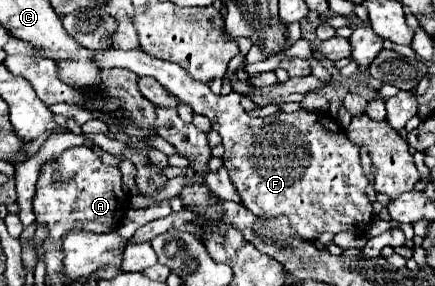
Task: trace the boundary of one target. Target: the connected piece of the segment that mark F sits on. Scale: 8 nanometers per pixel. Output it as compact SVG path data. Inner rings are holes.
M98 51L96 53L96 63L100 69L110 69L110 67L124 67L134 71L136 75L150 75L154 77L162 87L166 87L170 93L174 93L180 101L192 105L194 113L206 115L212 123L212 129L216 129L222 137L222 145L226 149L224 153L224 167L230 173L230 181L234 183L242 205L250 209L258 217L280 217L288 215L292 227L302 235L302 239L316 241L320 233L330 231L330 233L340 233L340 231L354 231L356 235L364 235L368 221L372 221L372 201L368 197L368 187L370 181L366 173L362 171L360 163L360 147L352 143L346 135L346 131L338 125L338 121L330 113L316 113L316 111L306 111L300 109L296 113L284 113L278 111L266 119L252 119L240 105L240 95L230 93L230 95L216 95L210 91L210 87L202 81L192 79L180 65L154 59L146 55L144 51Z

